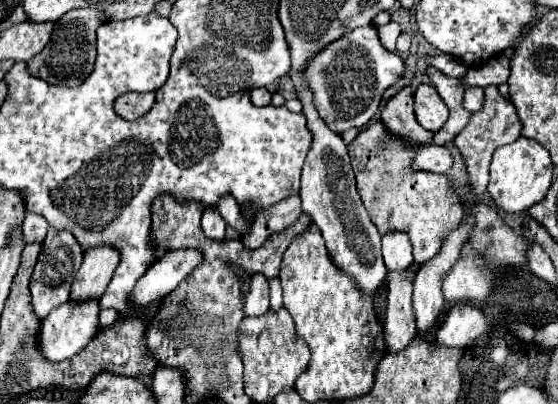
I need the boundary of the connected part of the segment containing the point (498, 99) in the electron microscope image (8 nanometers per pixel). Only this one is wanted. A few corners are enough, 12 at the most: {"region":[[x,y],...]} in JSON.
{"region":[[497,85],[455,137],[477,195],[487,189],[497,147],[523,123]]}

